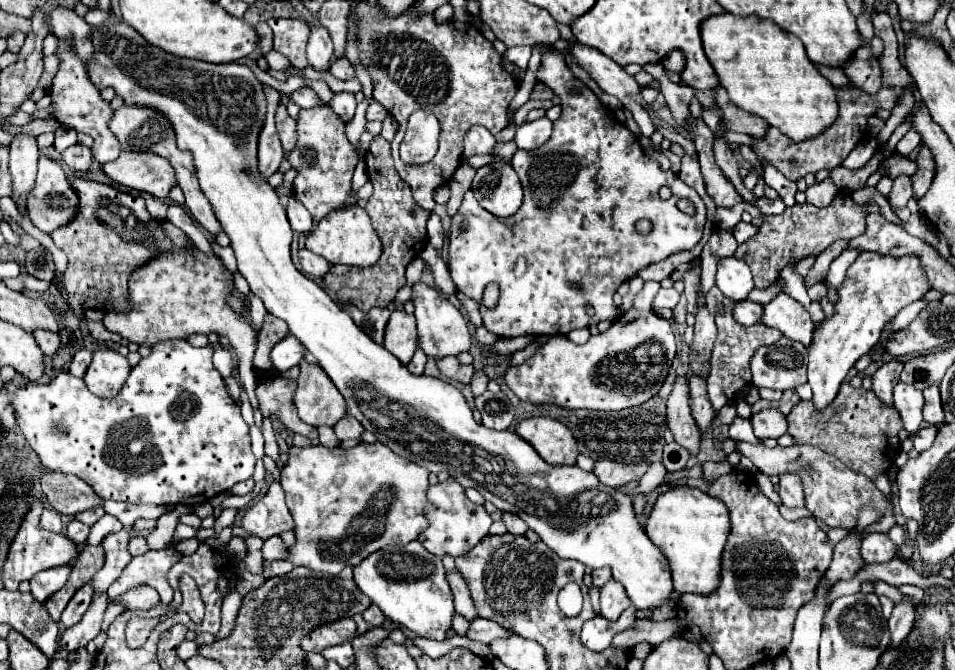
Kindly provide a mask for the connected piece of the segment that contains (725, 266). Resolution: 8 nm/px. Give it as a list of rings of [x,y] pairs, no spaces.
[[[724,257],[718,261],[716,287],[732,301],[742,301],[754,289],[750,267],[736,257]]]

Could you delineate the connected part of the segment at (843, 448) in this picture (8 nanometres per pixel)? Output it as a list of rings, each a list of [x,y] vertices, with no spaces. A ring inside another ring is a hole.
[[[848,381],[842,383],[838,397],[826,409],[814,409],[812,401],[800,401],[786,415],[788,433],[796,443],[808,443],[820,447],[822,451],[840,459],[848,469],[862,473],[870,479],[876,479],[882,473],[888,473],[894,465],[894,459],[900,451],[898,431],[902,429],[900,415],[894,407],[882,405],[874,391],[854,389]]]

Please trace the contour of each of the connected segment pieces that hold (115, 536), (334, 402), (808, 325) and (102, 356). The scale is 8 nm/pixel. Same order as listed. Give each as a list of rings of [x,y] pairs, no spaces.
[[[122,529],[118,533],[110,533],[102,539],[102,547],[104,547],[104,553],[106,553],[106,563],[90,581],[90,585],[94,587],[96,593],[106,591],[108,585],[118,579],[120,571],[132,559],[132,555],[128,553],[128,547],[126,547],[128,539],[130,539],[130,533],[126,529]]]
[[[306,359],[300,361],[298,389],[294,393],[294,405],[298,417],[314,427],[336,425],[346,415],[346,403],[334,383],[322,373],[322,369]]]
[[[778,293],[770,303],[762,305],[762,309],[764,313],[760,323],[782,331],[786,337],[800,341],[806,347],[810,345],[814,333],[814,321],[798,301],[794,301],[786,293]]]
[[[102,347],[94,353],[92,363],[84,375],[84,383],[94,395],[102,399],[112,399],[118,395],[128,373],[130,373],[130,365],[126,357],[114,349]]]

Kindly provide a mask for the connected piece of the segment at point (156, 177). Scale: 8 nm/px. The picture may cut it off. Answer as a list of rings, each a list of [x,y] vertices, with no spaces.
[[[122,151],[122,155],[116,161],[110,161],[106,165],[102,165],[102,169],[114,183],[130,187],[130,189],[136,189],[136,191],[146,191],[146,193],[150,193],[154,197],[160,197],[160,199],[166,199],[170,187],[176,185],[176,177],[174,177],[172,165],[166,159],[162,159],[160,155],[154,155],[154,153]]]

